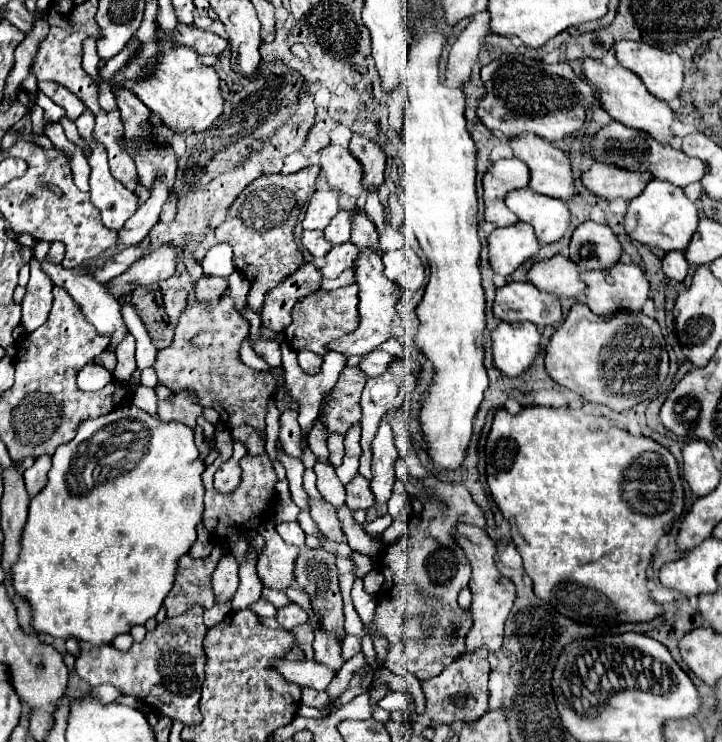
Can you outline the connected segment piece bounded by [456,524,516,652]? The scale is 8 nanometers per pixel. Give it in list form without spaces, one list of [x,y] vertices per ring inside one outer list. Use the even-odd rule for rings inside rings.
[[[456,524],[456,542],[460,548],[464,548],[464,554],[468,556],[468,560],[472,564],[472,578],[470,578],[472,606],[470,606],[470,612],[474,616],[474,626],[470,628],[470,632],[466,636],[466,652],[474,652],[480,646],[486,646],[490,652],[496,652],[502,644],[504,622],[506,622],[508,612],[514,602],[514,594],[516,594],[514,584],[512,584],[512,580],[504,578],[498,572],[498,568],[494,564],[496,546],[482,528],[476,528],[474,524]]]

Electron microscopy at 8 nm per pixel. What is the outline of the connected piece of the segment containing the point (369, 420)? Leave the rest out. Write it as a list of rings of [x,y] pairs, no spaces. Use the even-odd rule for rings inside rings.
[[[400,358],[392,360],[388,364],[388,368],[378,376],[378,378],[370,378],[362,390],[360,396],[360,408],[362,408],[362,438],[360,438],[360,446],[362,446],[362,456],[360,459],[359,473],[370,480],[372,478],[372,440],[376,436],[376,430],[380,426],[382,416],[392,410],[394,406],[402,404],[402,390],[412,390],[416,384],[416,378],[412,374],[412,364],[402,364]]]

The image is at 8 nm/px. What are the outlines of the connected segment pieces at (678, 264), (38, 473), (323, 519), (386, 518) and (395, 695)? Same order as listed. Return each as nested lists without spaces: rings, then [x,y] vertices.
[[[668,252],[662,258],[662,270],[668,278],[682,282],[686,278],[686,272],[688,272],[688,262],[686,262],[682,252]]]
[[[38,456],[34,466],[24,472],[24,482],[30,496],[36,496],[46,486],[48,468],[50,468],[50,456]]]
[[[310,468],[304,470],[304,490],[308,494],[308,508],[310,508],[310,516],[316,522],[316,526],[334,542],[342,542],[344,540],[344,532],[340,526],[340,520],[336,518],[336,508],[332,504],[328,504],[318,488],[316,488],[316,476]]]
[[[389,514],[379,517],[368,524],[368,533],[371,535],[379,535],[385,531],[392,522],[393,518]]]
[[[390,692],[386,698],[382,698],[378,702],[378,706],[384,708],[384,710],[388,710],[388,712],[392,712],[392,710],[406,712],[408,706],[410,706],[410,696],[406,692]]]

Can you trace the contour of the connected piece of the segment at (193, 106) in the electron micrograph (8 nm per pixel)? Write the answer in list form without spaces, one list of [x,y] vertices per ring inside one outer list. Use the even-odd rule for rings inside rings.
[[[188,46],[164,50],[158,56],[152,72],[144,78],[134,80],[132,92],[150,108],[154,116],[158,116],[176,134],[188,128],[194,128],[196,132],[206,130],[222,114],[224,106],[218,74],[214,72],[214,68],[202,64],[200,56]]]

